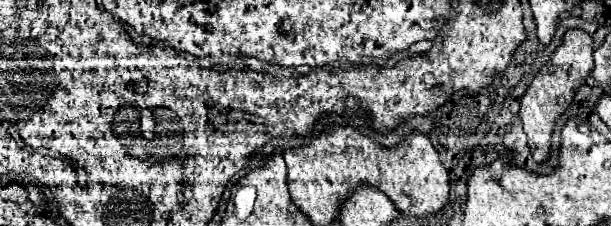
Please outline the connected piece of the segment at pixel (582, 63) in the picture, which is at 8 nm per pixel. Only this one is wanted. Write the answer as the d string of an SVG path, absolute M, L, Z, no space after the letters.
M580 29L566 31L562 45L552 55L552 61L538 71L526 95L522 97L520 119L524 123L524 133L528 135L528 147L536 163L544 163L548 159L552 149L552 131L554 131L556 119L568 111L576 91L584 85L586 77L592 73L592 67L594 67L592 51L594 51L592 37L586 31L580 31Z

